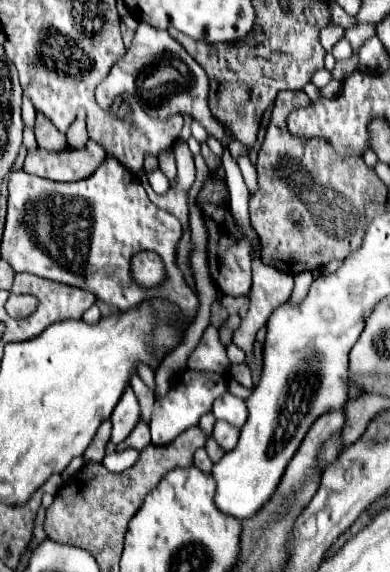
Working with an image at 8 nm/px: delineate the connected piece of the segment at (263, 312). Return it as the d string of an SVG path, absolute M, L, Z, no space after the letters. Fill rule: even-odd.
M252 251L252 273L254 281L250 289L250 309L232 335L232 343L244 349L249 360L254 357L254 337L258 329L266 325L270 313L284 303L294 289L292 275L286 275L284 271L280 273L274 267L264 267L256 251Z

